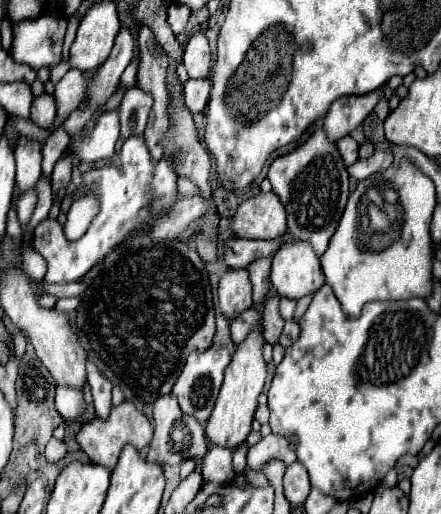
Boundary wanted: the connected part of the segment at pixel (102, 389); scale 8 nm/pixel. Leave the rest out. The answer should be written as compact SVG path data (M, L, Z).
M88 363L88 383L94 397L96 417L108 419L112 409L112 383L96 369L94 363Z

